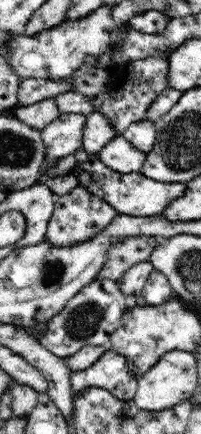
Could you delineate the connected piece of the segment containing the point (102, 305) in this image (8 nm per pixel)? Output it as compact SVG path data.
M96 279L79 289L67 305L50 320L48 328L38 343L60 358L67 358L87 345L94 347L110 346L111 334L122 325L121 317L125 311L125 296L112 279Z

